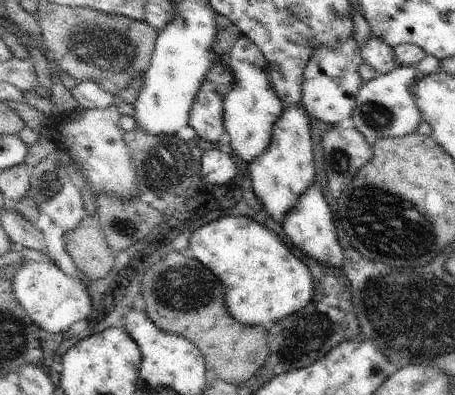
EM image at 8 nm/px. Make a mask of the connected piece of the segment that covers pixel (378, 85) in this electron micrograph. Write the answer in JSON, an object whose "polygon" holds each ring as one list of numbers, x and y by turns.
{"polygon":[[398,64,391,72,364,82,356,94,355,110,352,112,356,129,365,138,371,136,377,139,417,132,418,125,423,120,415,104,413,86,419,77,419,72,414,67]]}

